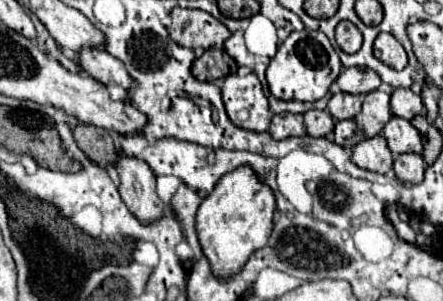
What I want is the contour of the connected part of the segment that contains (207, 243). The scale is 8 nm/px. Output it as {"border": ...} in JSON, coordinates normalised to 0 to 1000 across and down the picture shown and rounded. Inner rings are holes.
{"border":[[[542,551],[519,578],[501,585],[479,645],[460,658],[442,711],[442,771],[460,850],[474,870],[479,910],[488,924],[524,924],[537,910],[560,857],[600,817],[614,777],[614,718],[623,704],[619,638],[573,591],[573,565],[564,551]]]}

